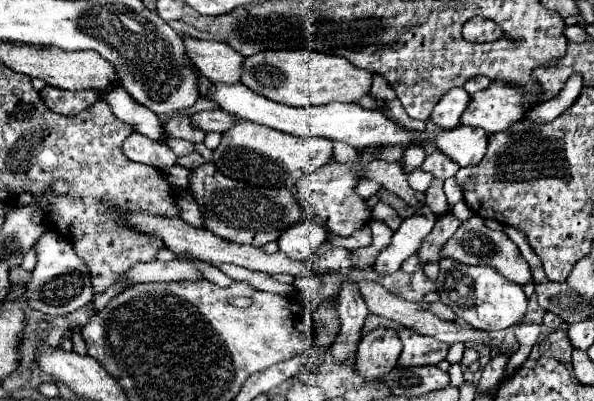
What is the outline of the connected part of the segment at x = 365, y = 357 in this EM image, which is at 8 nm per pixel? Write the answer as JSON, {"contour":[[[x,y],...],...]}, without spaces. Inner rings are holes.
{"contour":[[[376,327],[374,331],[366,333],[358,345],[356,369],[366,379],[376,379],[396,367],[400,353],[402,343],[396,329]]]}

